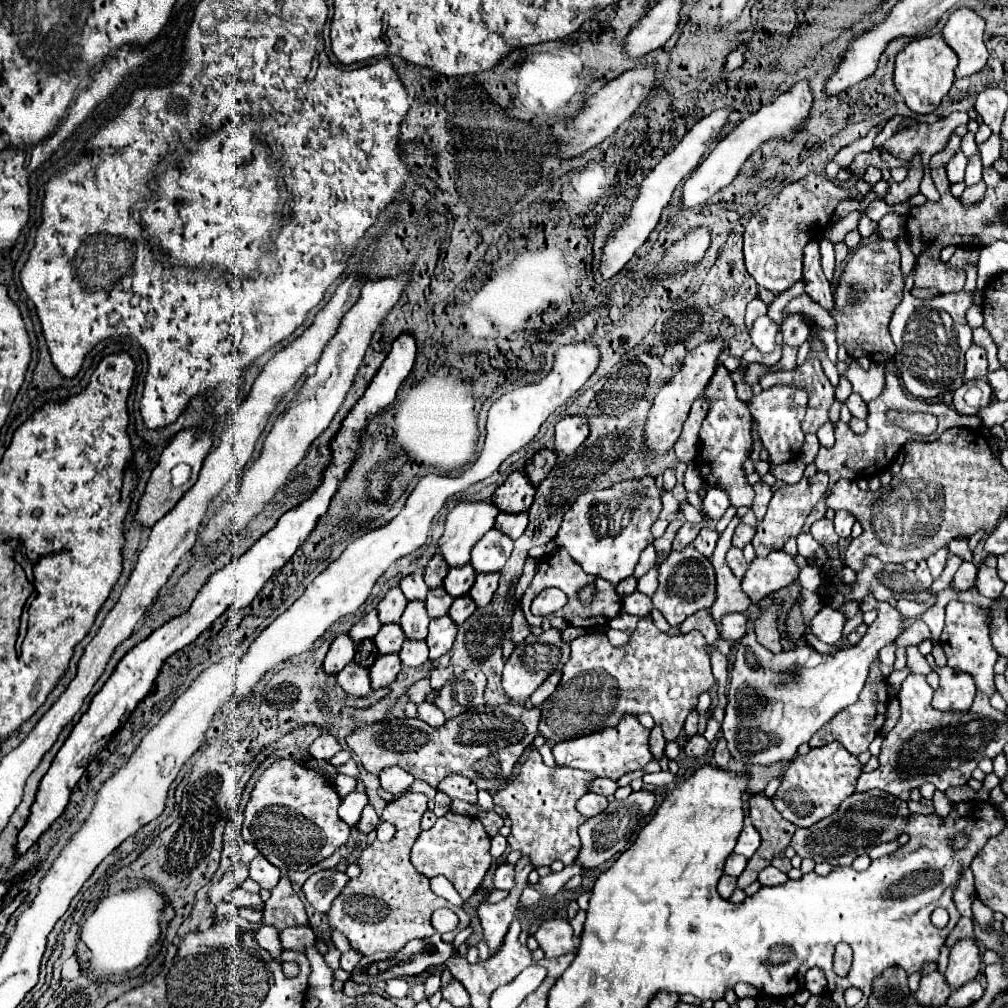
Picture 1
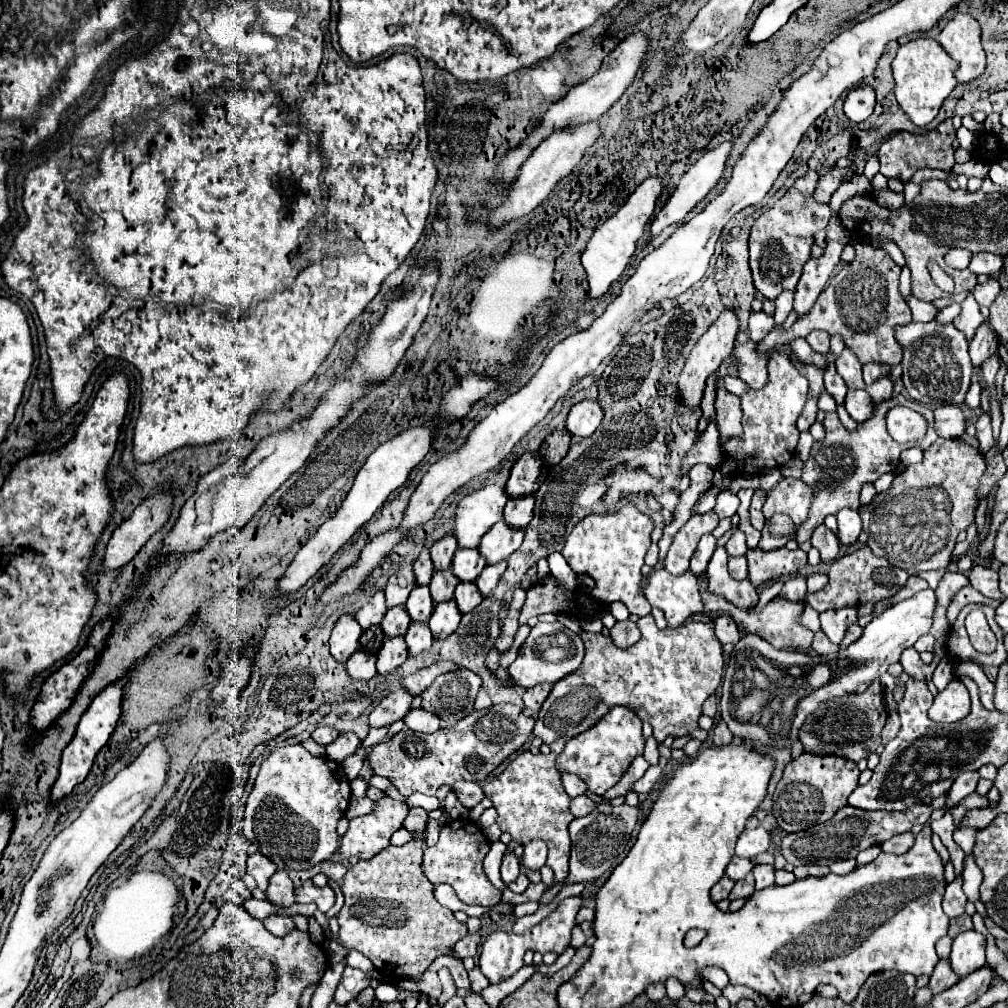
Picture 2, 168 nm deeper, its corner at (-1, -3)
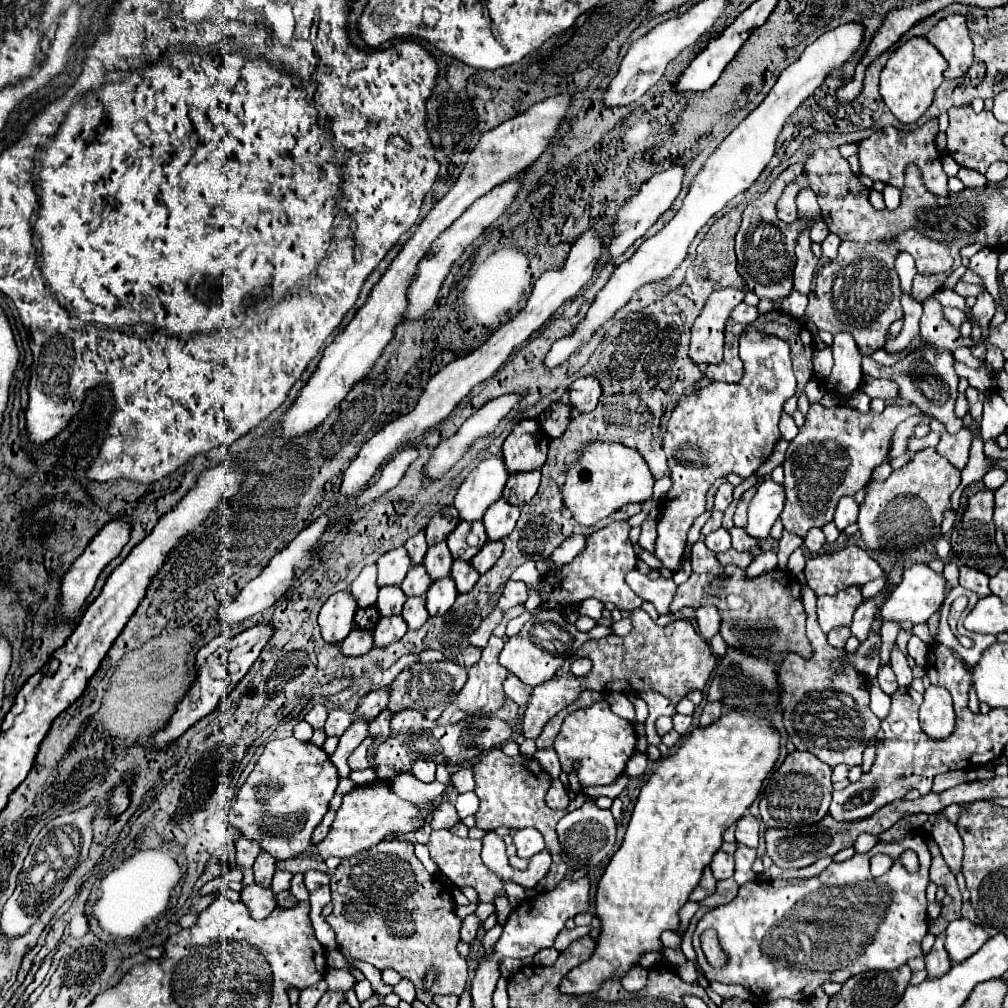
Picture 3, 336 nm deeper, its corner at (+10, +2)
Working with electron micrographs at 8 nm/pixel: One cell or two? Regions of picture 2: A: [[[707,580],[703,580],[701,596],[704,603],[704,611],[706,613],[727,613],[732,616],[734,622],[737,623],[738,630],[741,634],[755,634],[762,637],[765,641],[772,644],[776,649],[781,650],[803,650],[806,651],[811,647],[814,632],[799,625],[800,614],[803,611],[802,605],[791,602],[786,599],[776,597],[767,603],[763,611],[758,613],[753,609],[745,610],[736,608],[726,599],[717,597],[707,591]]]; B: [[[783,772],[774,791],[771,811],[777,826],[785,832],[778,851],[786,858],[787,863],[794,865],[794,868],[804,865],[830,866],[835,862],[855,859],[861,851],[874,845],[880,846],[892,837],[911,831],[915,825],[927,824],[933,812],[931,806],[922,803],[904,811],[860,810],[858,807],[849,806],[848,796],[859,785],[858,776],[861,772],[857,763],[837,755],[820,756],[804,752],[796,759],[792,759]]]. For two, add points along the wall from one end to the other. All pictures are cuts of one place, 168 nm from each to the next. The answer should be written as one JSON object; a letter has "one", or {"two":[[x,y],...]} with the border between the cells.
{"A":"one","B":{"two":[[847,804],[823,822],[814,824],[804,830],[787,832],[785,834]]}}

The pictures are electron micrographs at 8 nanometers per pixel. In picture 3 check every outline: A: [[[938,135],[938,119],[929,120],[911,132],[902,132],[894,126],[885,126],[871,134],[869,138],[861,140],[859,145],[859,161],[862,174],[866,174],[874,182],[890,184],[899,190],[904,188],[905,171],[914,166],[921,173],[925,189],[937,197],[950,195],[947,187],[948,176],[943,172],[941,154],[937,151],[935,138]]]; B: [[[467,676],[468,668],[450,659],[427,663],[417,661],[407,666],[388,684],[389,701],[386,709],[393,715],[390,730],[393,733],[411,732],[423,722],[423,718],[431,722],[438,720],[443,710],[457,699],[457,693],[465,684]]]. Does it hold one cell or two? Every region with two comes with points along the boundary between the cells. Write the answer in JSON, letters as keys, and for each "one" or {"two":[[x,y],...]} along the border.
{"A":"one","B":{"two":[[393,715],[402,709],[410,708],[418,711],[424,717]]}}

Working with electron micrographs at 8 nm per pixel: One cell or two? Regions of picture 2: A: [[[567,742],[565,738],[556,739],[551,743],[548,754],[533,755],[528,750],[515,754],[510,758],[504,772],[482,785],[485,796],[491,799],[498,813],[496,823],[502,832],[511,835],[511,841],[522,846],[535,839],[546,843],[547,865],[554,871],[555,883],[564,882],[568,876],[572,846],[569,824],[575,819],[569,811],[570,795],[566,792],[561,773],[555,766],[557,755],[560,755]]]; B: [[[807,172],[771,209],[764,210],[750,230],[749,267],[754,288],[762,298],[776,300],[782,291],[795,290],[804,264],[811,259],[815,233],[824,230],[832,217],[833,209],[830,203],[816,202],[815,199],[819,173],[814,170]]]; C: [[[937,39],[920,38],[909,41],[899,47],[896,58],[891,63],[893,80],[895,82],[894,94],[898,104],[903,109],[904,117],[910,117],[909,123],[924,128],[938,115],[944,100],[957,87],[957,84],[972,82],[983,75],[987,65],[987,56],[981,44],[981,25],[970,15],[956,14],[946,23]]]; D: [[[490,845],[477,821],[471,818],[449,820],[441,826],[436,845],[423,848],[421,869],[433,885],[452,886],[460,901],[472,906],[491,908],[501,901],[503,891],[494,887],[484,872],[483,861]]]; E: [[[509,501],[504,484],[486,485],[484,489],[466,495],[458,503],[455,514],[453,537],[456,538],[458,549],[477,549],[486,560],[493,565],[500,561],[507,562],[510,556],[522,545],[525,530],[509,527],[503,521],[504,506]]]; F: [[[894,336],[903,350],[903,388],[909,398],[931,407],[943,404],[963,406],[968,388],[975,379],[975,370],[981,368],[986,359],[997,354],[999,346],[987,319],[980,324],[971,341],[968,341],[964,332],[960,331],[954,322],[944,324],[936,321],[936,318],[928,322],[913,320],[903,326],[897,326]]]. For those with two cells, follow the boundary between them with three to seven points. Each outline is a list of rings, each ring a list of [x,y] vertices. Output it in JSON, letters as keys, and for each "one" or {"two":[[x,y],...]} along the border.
{"A":"one","B":"one","C":{"two":[[937,39],[937,42],[956,62],[954,77],[957,83]]},"D":"one","E":{"two":[[502,520],[500,519],[496,522],[481,537],[479,545],[476,547]]},"F":{"two":[[969,341],[968,356],[971,365],[975,369]]}}

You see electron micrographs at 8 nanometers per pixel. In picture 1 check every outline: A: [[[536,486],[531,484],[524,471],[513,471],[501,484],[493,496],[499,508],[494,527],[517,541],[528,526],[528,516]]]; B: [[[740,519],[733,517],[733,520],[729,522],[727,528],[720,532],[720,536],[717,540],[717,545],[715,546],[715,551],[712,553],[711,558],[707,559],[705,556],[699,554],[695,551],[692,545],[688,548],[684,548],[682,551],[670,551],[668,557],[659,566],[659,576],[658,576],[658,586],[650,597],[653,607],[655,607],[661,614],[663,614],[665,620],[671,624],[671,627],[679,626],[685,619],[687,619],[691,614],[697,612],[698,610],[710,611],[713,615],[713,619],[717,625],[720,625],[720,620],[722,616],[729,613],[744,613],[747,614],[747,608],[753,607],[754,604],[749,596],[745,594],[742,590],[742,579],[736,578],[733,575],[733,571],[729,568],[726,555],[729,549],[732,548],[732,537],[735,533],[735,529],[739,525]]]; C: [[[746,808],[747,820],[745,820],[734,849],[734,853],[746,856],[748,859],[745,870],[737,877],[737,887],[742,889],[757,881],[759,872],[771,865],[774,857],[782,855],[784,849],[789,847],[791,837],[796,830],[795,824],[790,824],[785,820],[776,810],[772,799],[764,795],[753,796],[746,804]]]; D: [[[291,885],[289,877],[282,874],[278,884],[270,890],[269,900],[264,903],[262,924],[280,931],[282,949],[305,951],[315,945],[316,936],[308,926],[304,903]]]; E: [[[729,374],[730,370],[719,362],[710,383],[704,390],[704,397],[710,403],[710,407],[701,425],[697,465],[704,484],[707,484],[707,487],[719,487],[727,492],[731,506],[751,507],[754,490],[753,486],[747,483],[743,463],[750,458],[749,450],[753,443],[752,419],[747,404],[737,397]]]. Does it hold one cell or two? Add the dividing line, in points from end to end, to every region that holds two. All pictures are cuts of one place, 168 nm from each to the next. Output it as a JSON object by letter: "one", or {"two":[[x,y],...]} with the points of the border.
{"A":{"two":[[499,511],[513,512],[527,511]]},"B":{"two":[[710,559],[715,578],[714,600],[709,608],[710,610]]},"C":{"two":[[747,820],[760,835],[760,843],[748,859]]},"D":{"two":[[307,925],[288,925],[279,930]]},"E":"one"}

